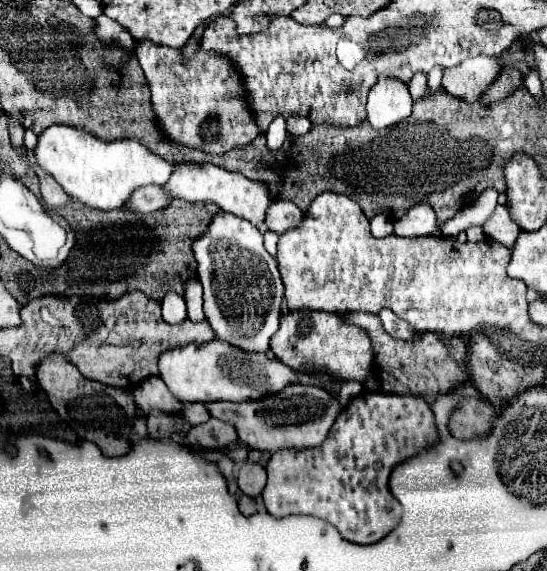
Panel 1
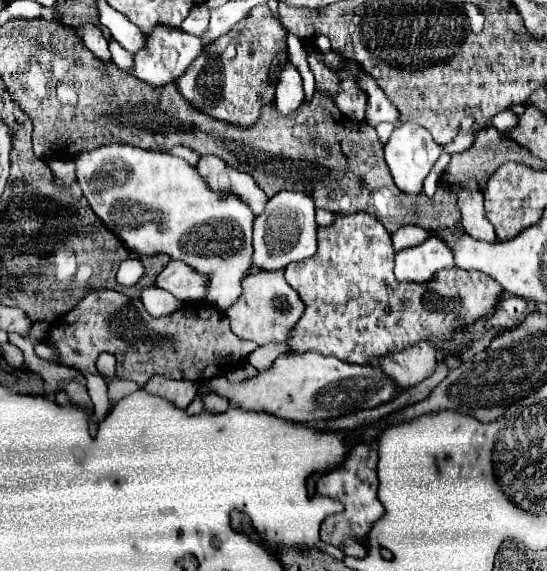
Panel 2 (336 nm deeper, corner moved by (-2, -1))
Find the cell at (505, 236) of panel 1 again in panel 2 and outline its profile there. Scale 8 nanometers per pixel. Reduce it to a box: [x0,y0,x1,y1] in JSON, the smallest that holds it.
[456,189,496,241]

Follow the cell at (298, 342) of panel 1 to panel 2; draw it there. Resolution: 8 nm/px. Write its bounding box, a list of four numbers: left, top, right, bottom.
[226,269,302,345]

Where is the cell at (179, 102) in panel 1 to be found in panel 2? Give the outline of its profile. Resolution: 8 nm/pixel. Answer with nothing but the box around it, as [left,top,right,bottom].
[176,5,288,127]

